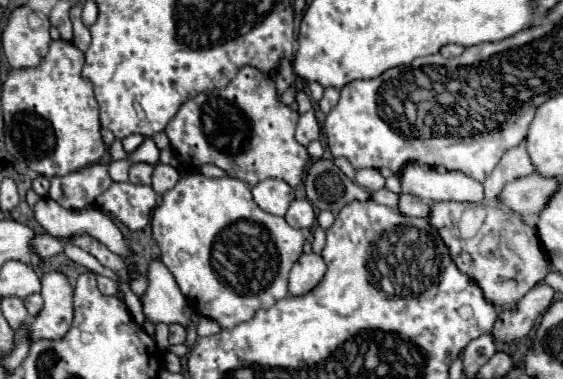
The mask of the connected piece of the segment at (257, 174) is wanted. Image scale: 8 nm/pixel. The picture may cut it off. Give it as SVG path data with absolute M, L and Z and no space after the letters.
M244 66L226 88L208 90L198 94L196 98L186 100L184 106L178 110L176 118L168 122L166 134L170 138L170 146L174 148L174 152L178 154L184 166L200 168L204 164L216 164L228 176L240 178L250 186L256 186L266 178L280 178L288 182L292 188L296 188L298 184L302 184L304 168L308 164L306 148L300 146L294 138L296 122L298 122L298 112L280 102L276 84L270 78L270 74L260 72L252 66Z

